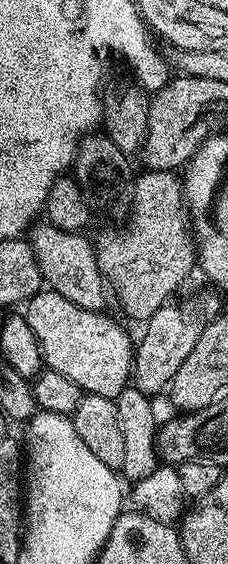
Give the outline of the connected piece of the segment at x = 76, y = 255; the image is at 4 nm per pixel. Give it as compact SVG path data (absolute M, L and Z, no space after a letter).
M40 221L30 231L29 241L35 250L36 260L39 261L46 285L50 289L56 290L61 296L65 296L67 300L73 300L73 304L77 304L81 308L106 311L108 309L109 282L99 266L94 241L90 237L87 239L86 233L68 232L50 221L43 221Z

